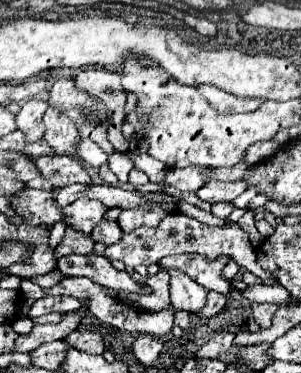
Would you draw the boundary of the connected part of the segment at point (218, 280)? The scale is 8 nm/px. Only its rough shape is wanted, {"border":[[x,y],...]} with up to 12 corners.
{"border":[[201,255],[161,259],[163,269],[177,269],[207,291],[229,293],[221,277],[229,257],[209,261]]}

